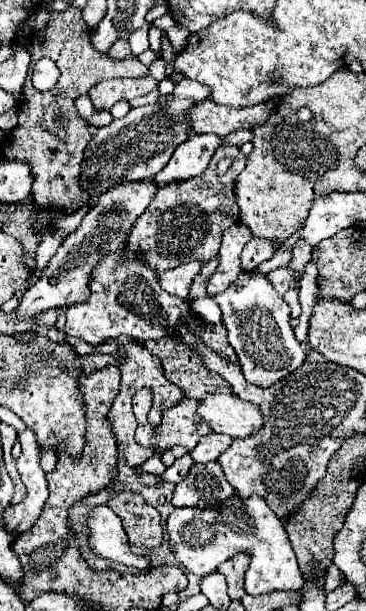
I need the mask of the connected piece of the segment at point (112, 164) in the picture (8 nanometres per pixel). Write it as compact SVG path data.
M181 80L175 82L175 100L165 102L165 106L157 110L159 116L133 116L133 112L129 112L125 118L113 120L109 126L99 128L87 144L81 164L81 180L87 186L85 192L89 196L99 196L115 184L153 178L157 172L161 172L173 150L187 138L189 128L181 124L181 112L193 104L199 104L201 100L207 100L207 96L209 90L205 86L193 80Z

